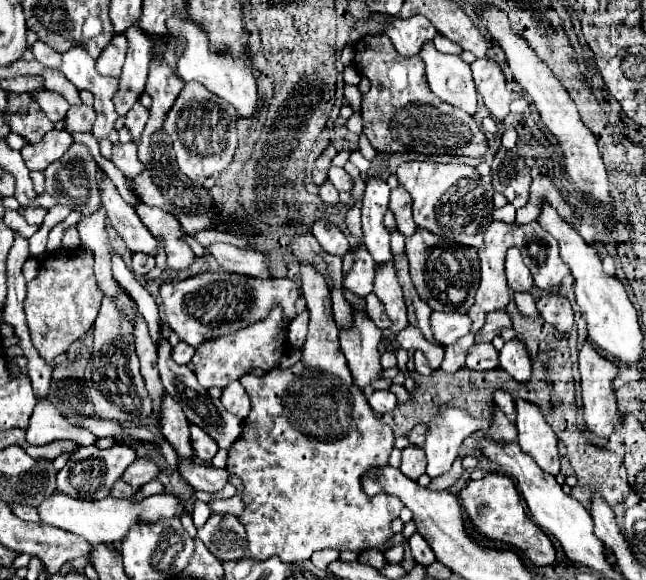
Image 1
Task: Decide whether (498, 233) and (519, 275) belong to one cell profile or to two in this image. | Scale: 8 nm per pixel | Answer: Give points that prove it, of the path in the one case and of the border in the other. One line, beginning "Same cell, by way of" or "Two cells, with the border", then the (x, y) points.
Two cells, with the border (511, 292), (511, 289), (507, 284), (507, 277), (505, 276), (505, 256), (508, 252), (508, 249), (514, 246)

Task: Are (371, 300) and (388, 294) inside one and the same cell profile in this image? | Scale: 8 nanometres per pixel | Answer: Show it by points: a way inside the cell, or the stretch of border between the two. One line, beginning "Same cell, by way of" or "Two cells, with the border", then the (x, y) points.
Two cells, with the border (373, 292), (378, 296), (378, 299), (380, 299), (380, 301), (382, 301), (382, 303), (384, 304), (387, 316), (390, 318), (391, 321), (390, 328)

